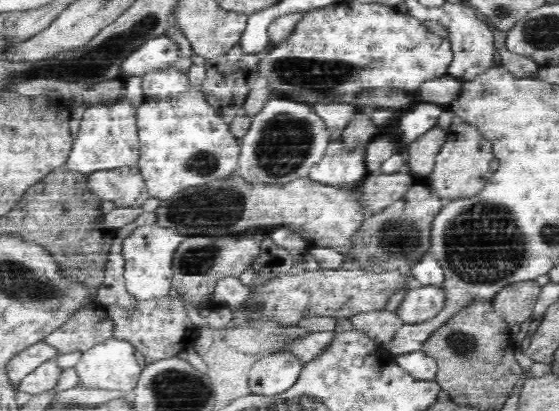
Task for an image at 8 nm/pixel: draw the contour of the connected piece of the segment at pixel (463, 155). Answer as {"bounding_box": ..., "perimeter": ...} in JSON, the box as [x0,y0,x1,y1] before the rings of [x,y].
{"bounding_box":[422,116,494,207],"perimeter":[[[454,116],[449,130],[446,131],[446,141],[443,148],[434,161],[434,168],[430,176],[422,180],[440,200],[442,207],[455,200],[465,200],[473,198],[485,187],[487,181],[492,176],[490,163],[494,160],[492,147],[489,141],[481,137],[479,131],[471,127],[463,119]]]}

